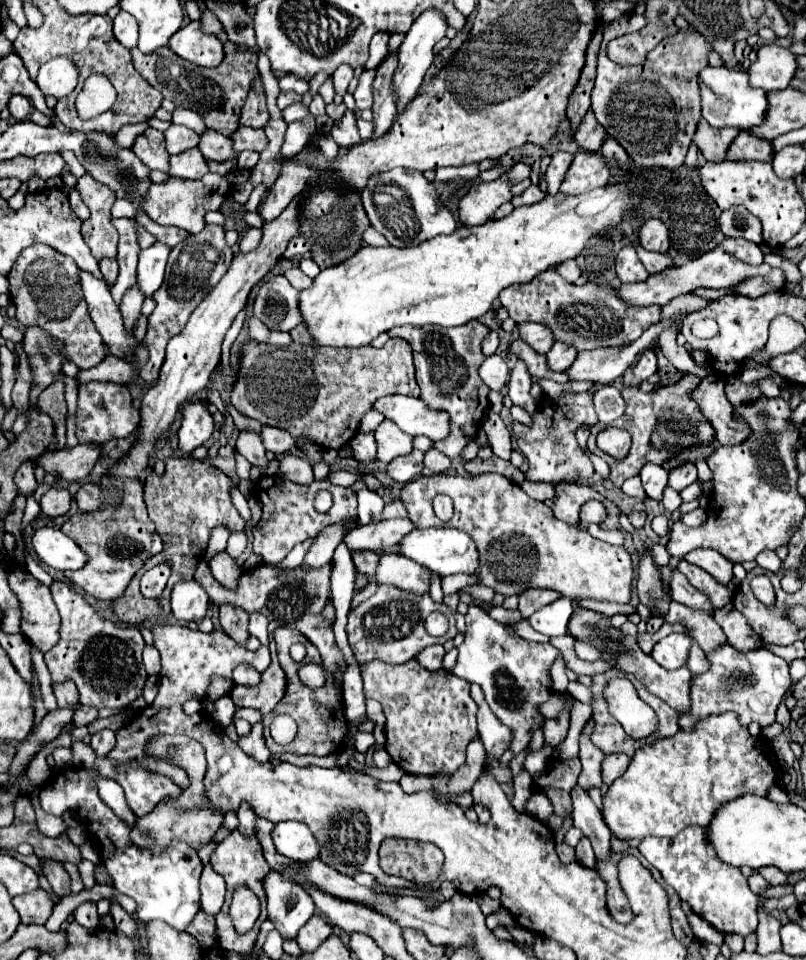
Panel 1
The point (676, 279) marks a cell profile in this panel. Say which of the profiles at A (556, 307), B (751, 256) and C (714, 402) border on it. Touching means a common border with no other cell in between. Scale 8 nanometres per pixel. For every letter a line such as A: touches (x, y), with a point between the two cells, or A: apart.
A: touches (633, 305)
B: touches (739, 257)
C: apart

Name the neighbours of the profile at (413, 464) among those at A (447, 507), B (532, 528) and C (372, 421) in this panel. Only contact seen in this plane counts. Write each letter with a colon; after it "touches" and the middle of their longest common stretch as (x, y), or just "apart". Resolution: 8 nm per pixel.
A: apart
B: touches (413, 479)
C: apart

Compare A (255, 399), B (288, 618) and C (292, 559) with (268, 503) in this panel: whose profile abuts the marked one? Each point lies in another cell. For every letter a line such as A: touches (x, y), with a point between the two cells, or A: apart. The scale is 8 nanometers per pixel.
A: apart
B: touches (270, 563)
C: touches (293, 547)

